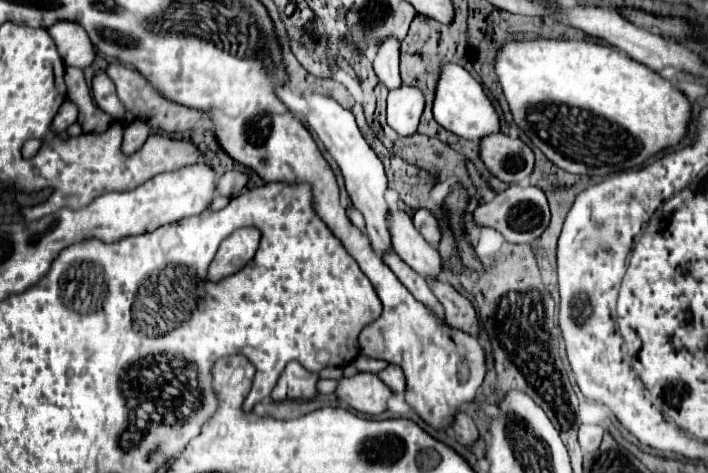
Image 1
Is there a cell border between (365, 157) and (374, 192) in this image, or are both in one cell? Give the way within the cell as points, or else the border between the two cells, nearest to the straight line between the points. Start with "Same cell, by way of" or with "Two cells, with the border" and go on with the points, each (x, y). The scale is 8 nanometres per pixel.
Same cell, by way of (372, 175)

